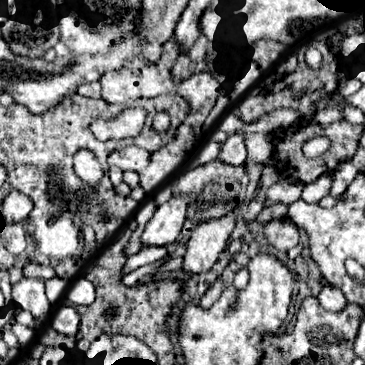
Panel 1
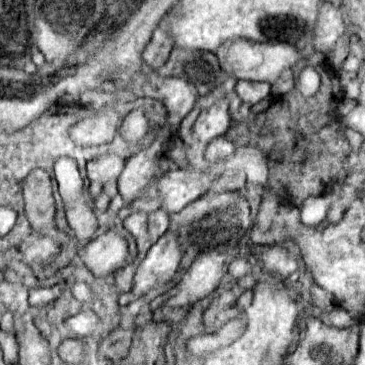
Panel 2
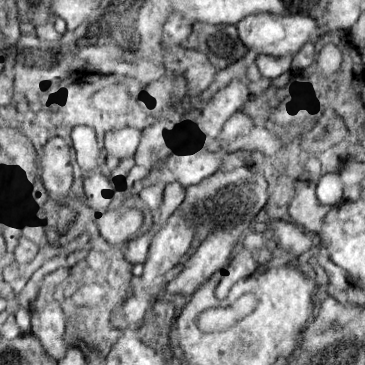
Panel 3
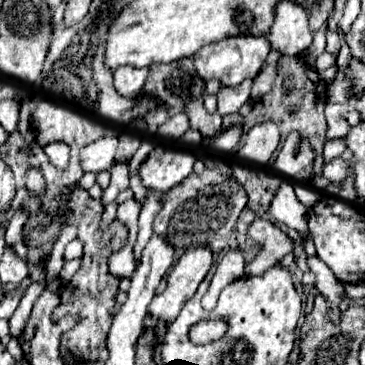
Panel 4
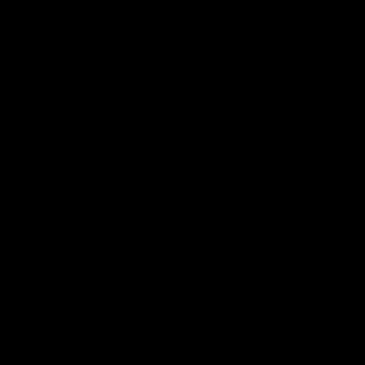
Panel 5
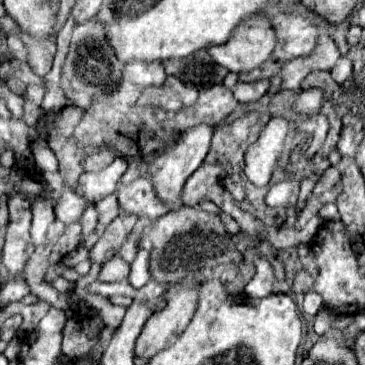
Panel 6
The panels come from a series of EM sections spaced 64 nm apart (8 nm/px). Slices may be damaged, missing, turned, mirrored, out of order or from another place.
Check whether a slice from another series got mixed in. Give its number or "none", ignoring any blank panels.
none

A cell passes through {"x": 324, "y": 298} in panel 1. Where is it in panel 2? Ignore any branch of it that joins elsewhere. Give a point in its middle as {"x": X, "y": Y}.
{"x": 339, "y": 317}

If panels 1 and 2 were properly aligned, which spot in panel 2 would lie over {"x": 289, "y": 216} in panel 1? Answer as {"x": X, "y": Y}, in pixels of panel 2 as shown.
{"x": 291, "y": 238}

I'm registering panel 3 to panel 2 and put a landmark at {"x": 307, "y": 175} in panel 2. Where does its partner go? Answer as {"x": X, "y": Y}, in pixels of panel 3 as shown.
{"x": 325, "y": 151}

